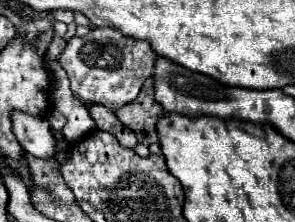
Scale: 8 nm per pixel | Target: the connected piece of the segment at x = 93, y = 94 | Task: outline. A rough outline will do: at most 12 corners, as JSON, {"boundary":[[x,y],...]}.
{"boundary":[[114,27],[58,57],[72,93],[116,111],[152,75],[148,41]]}

